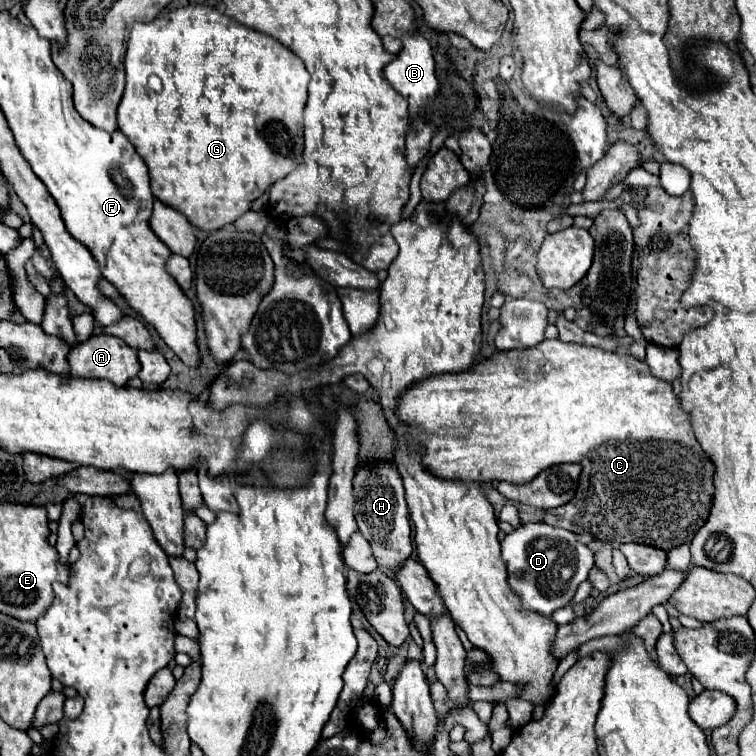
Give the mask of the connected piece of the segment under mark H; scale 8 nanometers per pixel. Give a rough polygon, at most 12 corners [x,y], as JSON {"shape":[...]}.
{"shape":[[389,462],[357,468],[355,520],[395,580],[411,556],[405,488]]}

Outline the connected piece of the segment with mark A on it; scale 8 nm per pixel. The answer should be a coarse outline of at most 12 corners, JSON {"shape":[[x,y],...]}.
{"shape":[[93,334],[71,348],[73,376],[123,386],[137,376],[137,350]]}

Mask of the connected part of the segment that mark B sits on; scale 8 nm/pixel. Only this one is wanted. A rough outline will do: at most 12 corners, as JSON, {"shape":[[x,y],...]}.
{"shape":[[423,34],[403,38],[385,78],[407,98],[409,114],[439,90]]}

